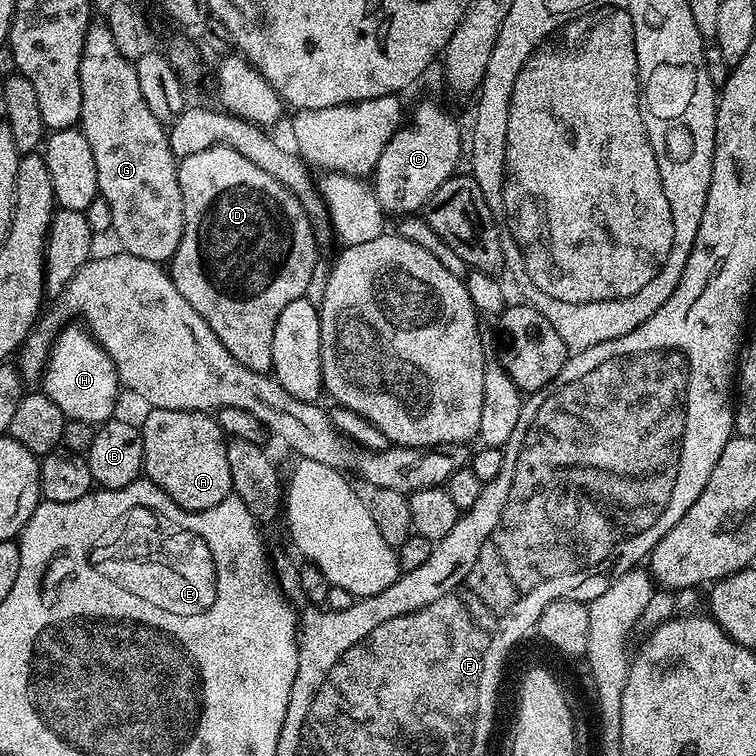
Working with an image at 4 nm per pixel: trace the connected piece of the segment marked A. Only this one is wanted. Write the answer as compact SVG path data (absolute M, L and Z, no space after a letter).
M152 408L140 428L144 443L143 475L179 508L201 512L233 495L227 443L219 423L207 412Z

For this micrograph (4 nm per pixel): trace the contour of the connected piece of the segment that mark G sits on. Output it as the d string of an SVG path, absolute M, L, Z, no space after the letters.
M93 19L88 25L80 59L80 85L82 110L78 127L84 133L86 142L90 142L98 174L99 195L112 211L112 232L120 239L119 247L155 264L171 261L184 233L184 203L178 182L178 157L170 150L165 125L154 118L154 114L150 114L150 106L146 106L146 98L142 98L135 63L122 58L114 42L114 34L103 19Z

